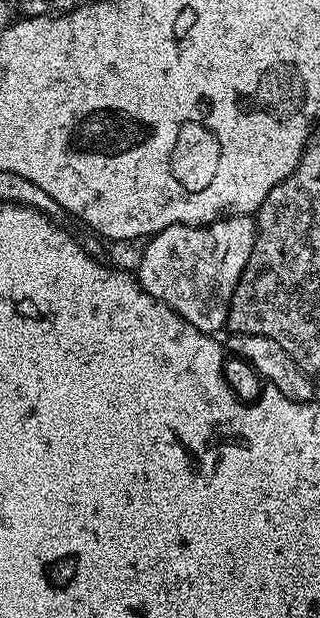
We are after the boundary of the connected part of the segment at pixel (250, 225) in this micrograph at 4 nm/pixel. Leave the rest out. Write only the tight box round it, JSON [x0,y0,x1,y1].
[136,215,258,333]

